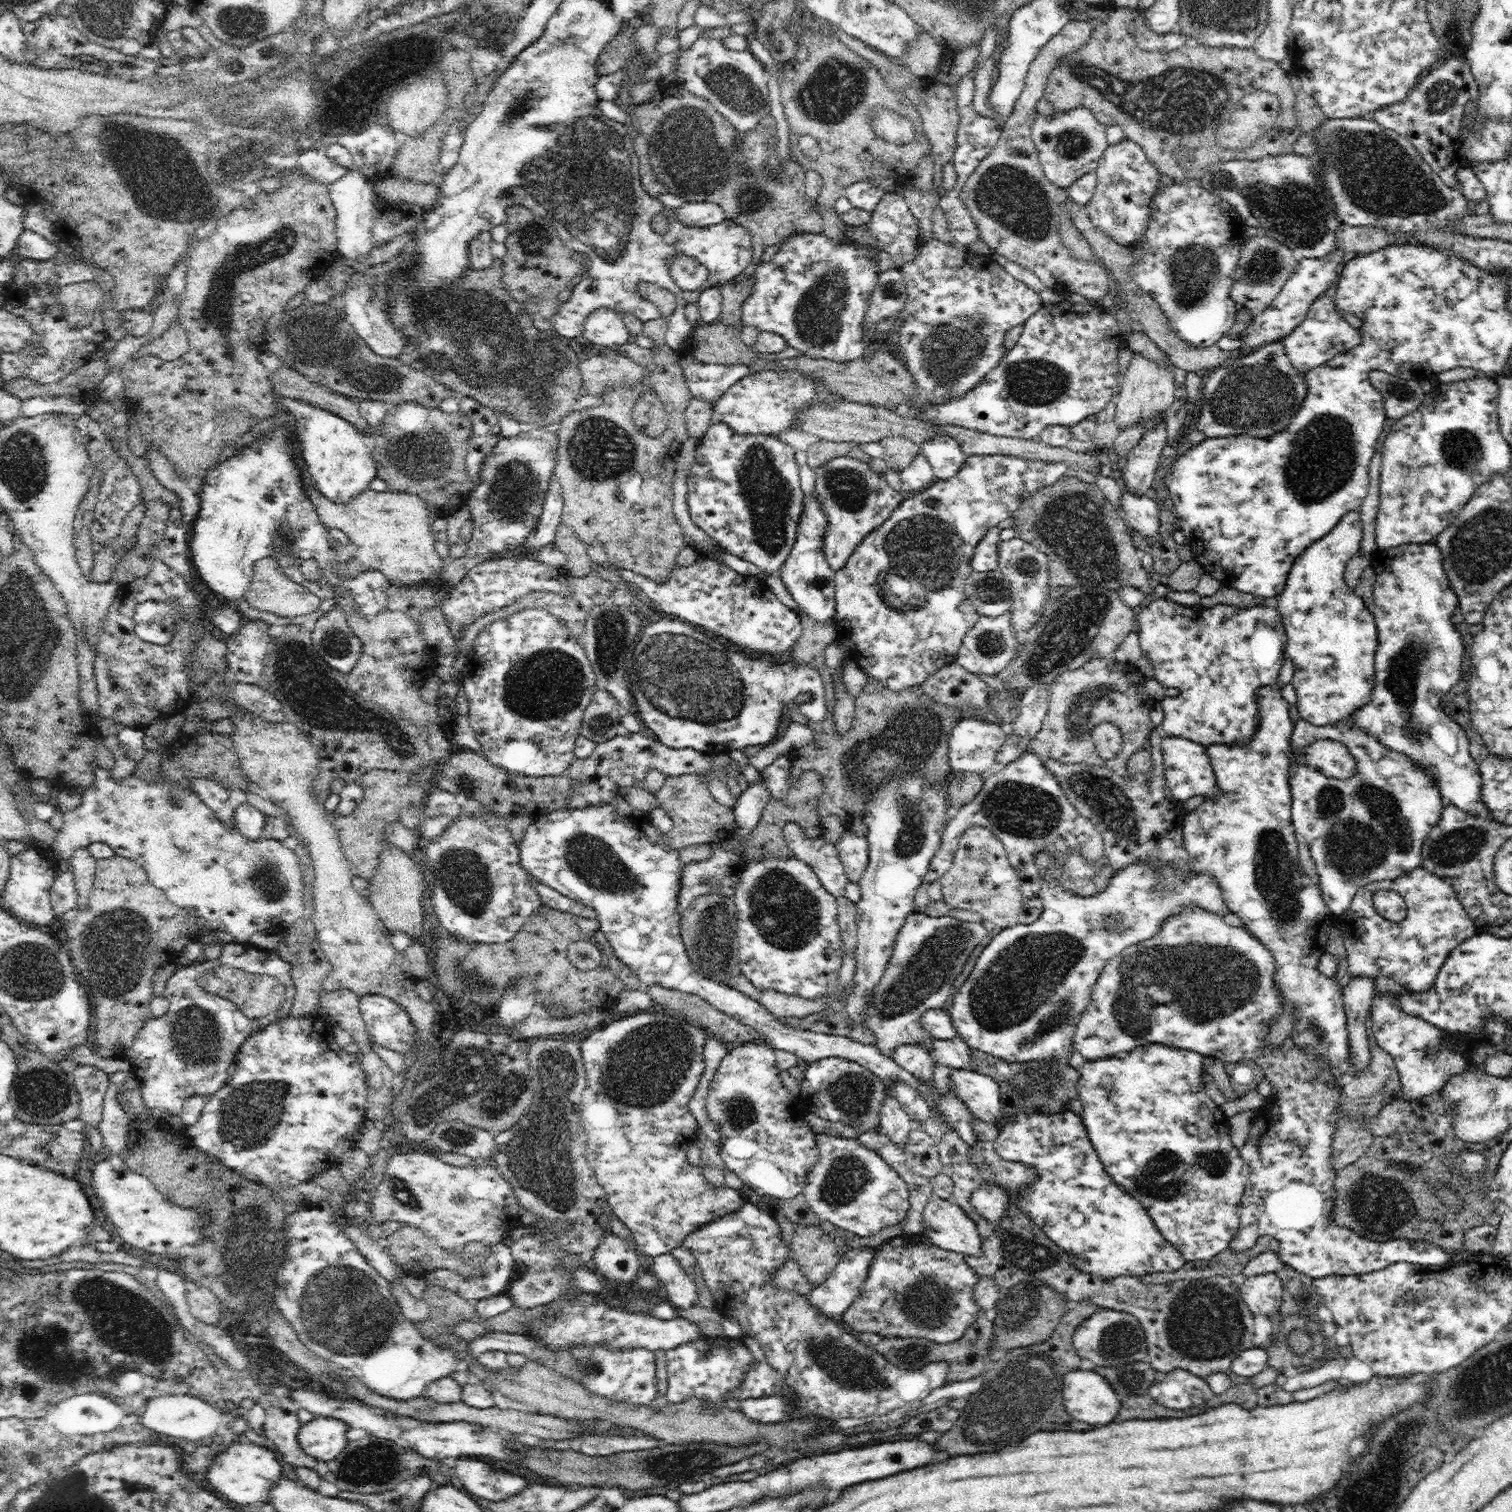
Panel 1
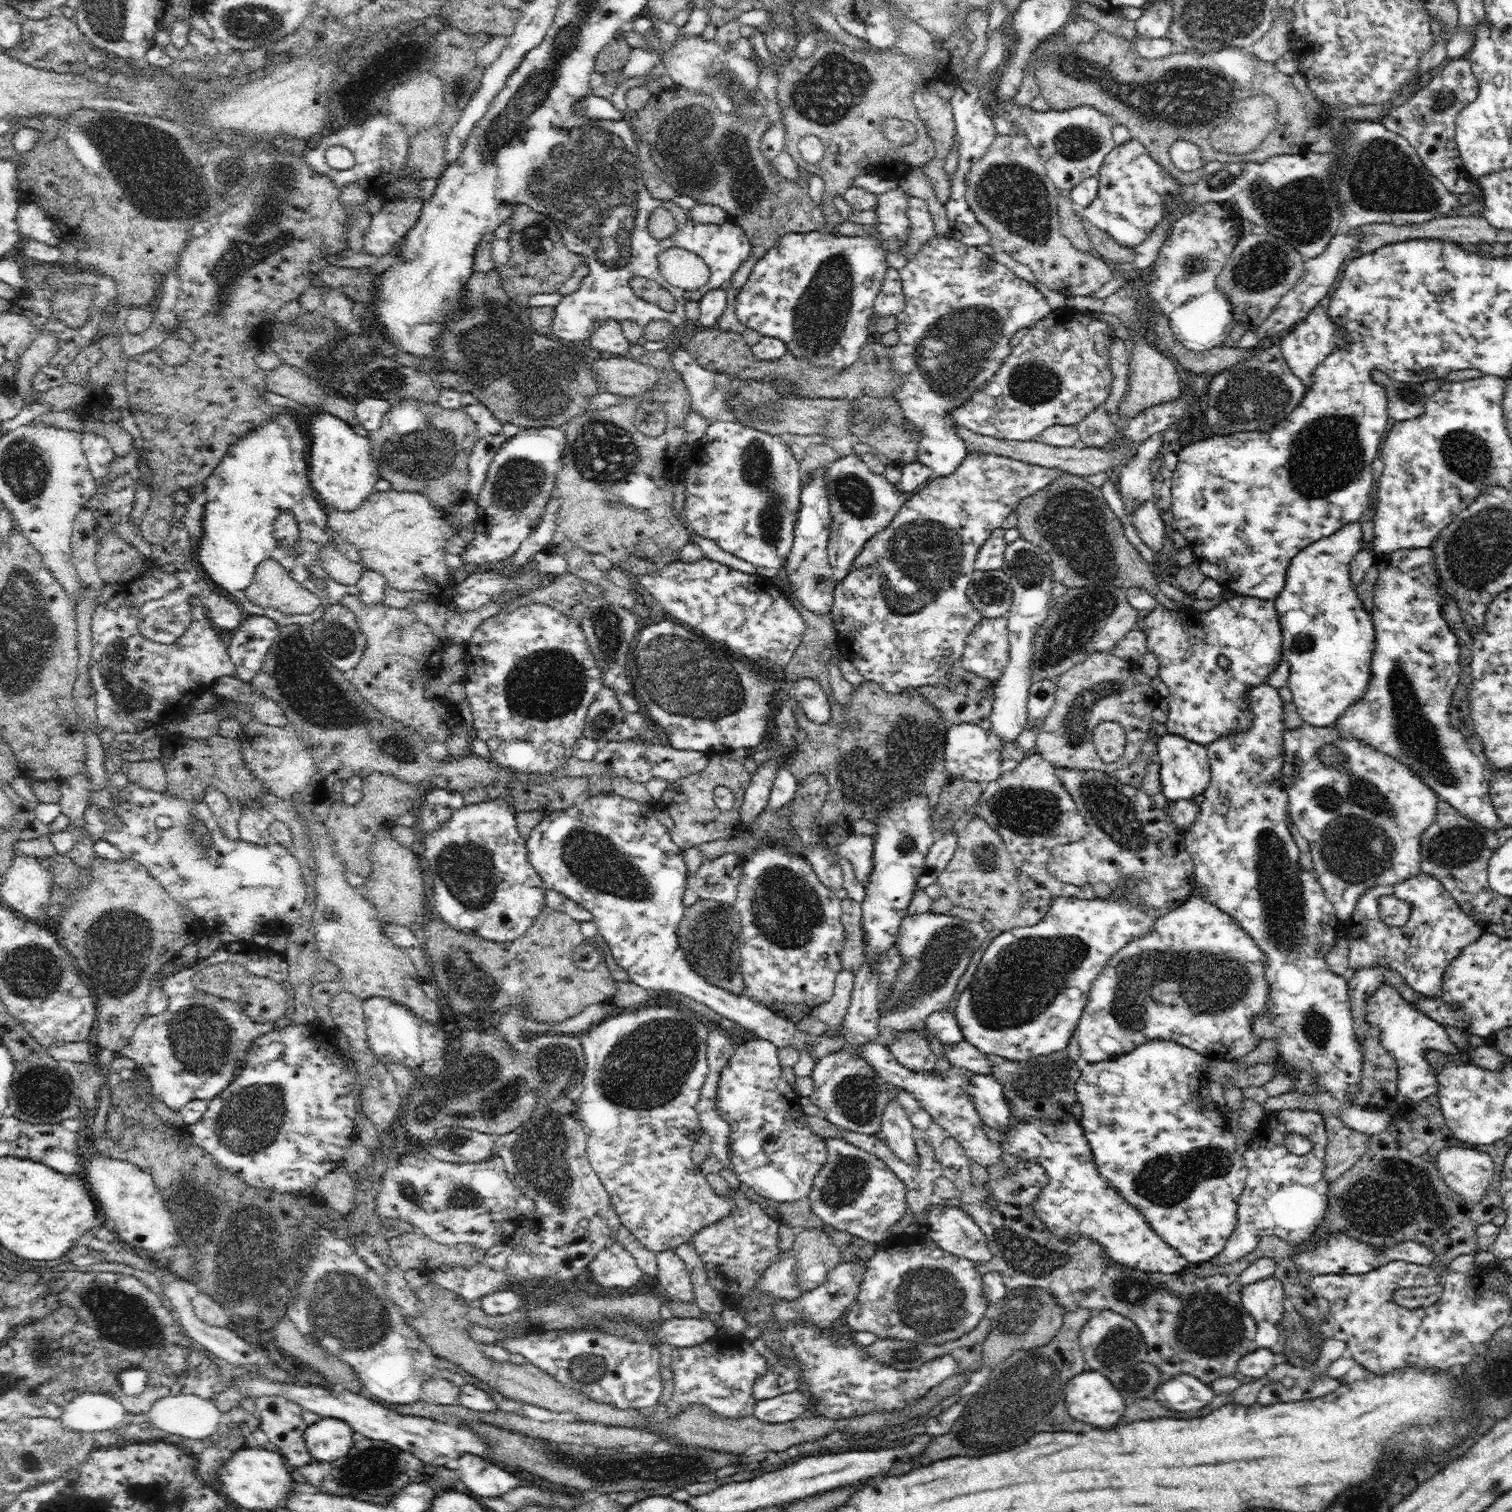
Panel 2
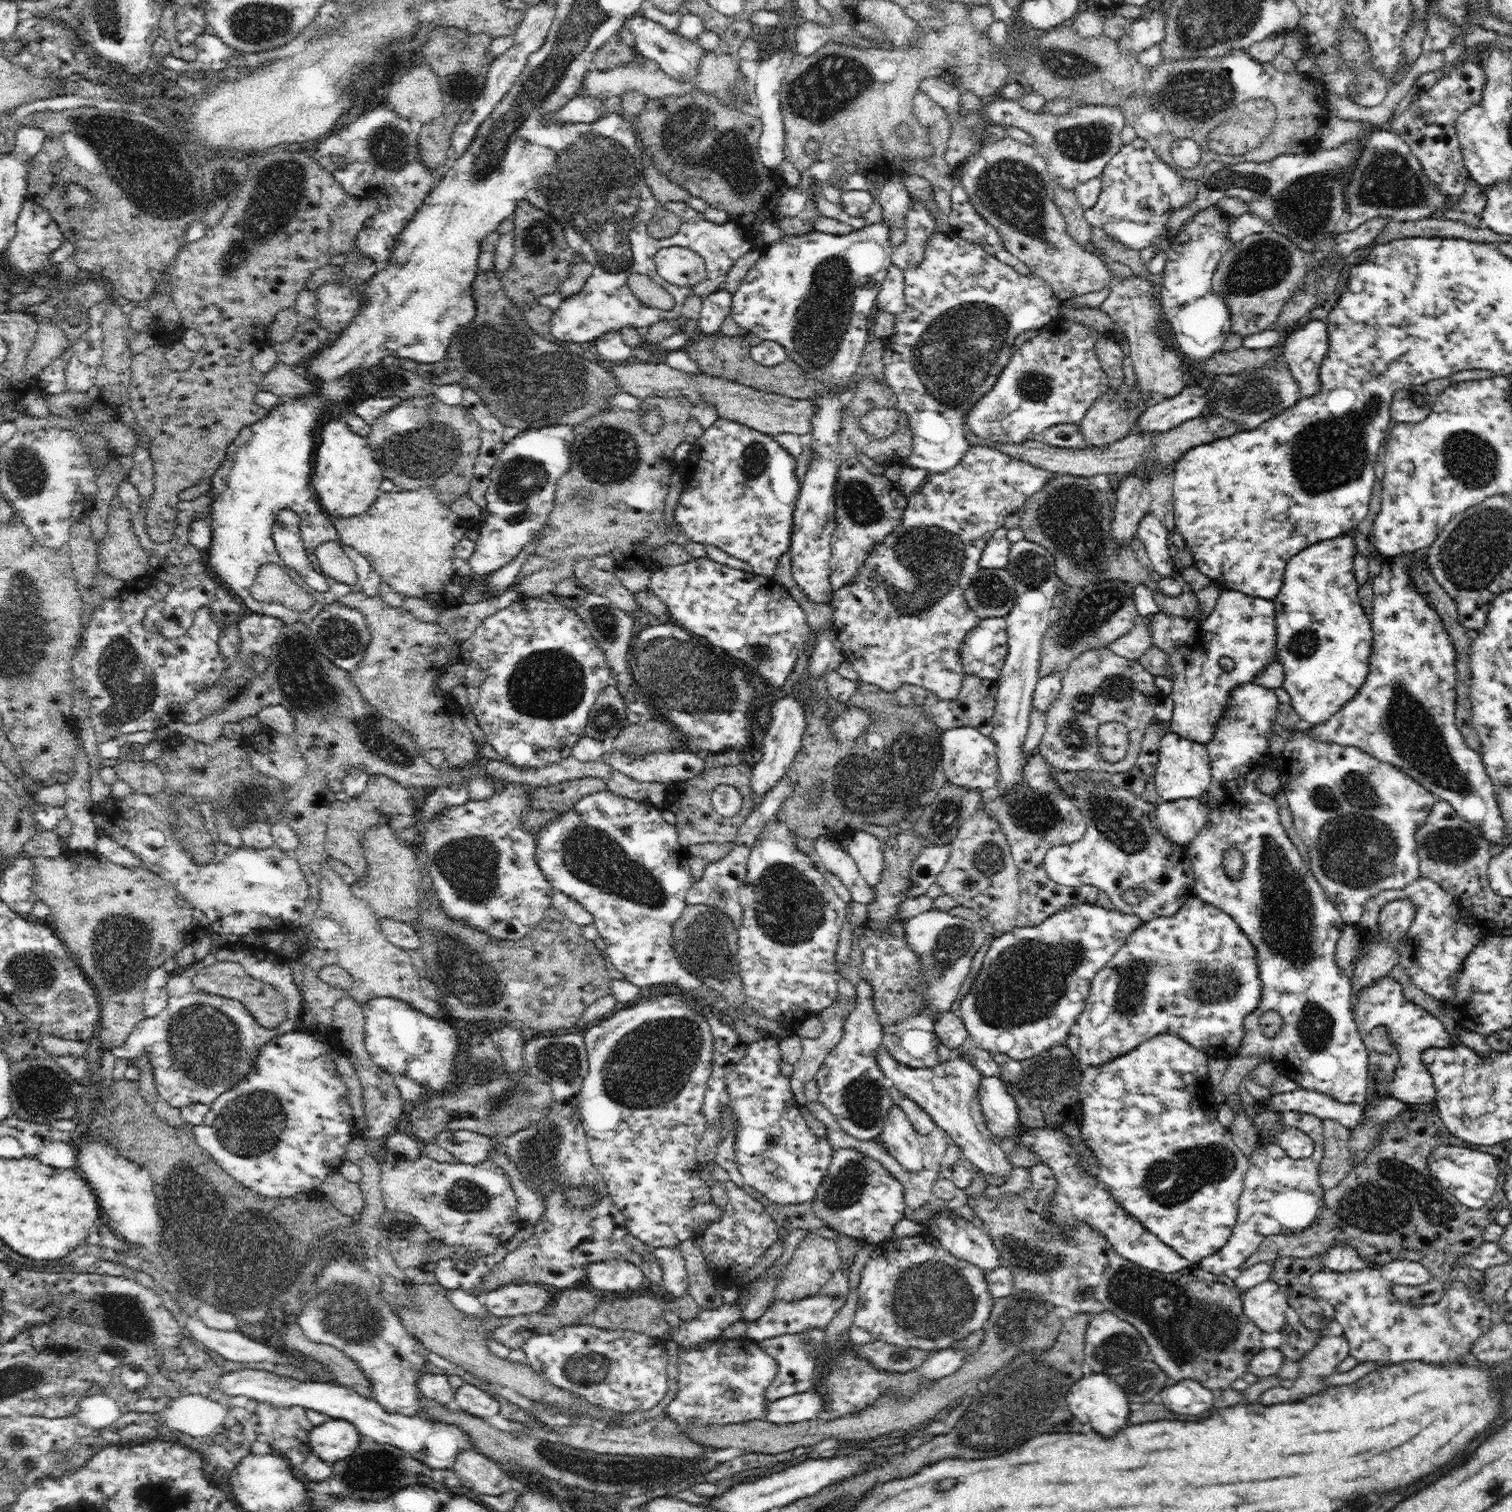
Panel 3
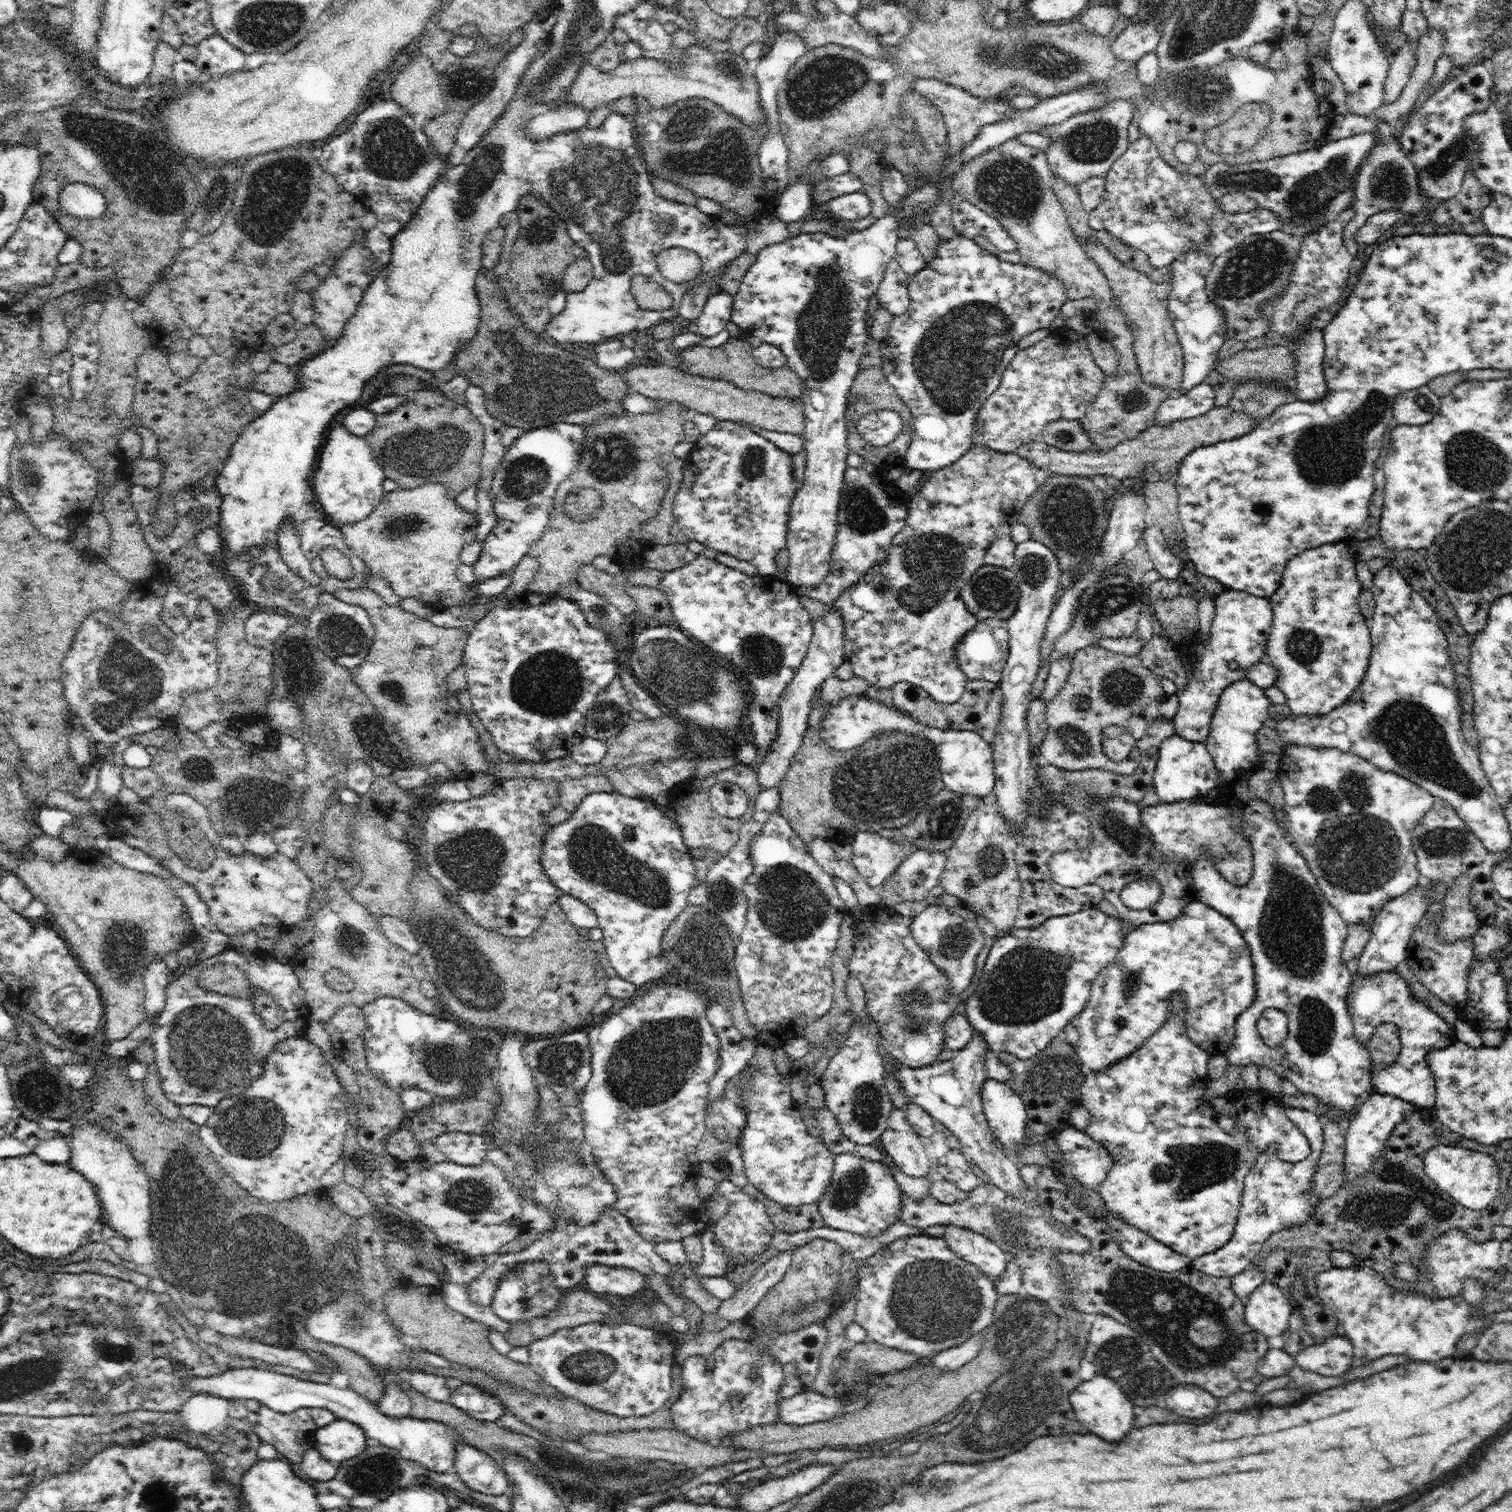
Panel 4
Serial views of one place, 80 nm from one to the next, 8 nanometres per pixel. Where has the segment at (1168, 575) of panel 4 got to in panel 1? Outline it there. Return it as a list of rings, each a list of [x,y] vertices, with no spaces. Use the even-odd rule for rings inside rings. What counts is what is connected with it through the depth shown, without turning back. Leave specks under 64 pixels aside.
[[[1122,488],[1122,509],[1125,512],[1125,522],[1139,532],[1144,538],[1154,538],[1160,528],[1158,518],[1159,507],[1148,496],[1138,497]]]

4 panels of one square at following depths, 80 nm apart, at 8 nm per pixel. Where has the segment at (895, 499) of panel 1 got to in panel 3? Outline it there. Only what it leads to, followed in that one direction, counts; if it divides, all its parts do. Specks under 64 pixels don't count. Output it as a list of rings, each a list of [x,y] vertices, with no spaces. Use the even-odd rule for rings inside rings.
[[[842,457],[842,462],[839,467],[838,479],[836,479],[835,487],[835,515],[836,515],[836,530],[831,538],[831,559],[830,559],[830,588],[829,592],[836,592],[838,588],[855,580],[859,574],[860,568],[867,562],[866,558],[870,556],[872,548],[876,544],[880,544],[902,520],[908,498],[904,492],[897,486],[896,483],[887,479],[885,475],[872,475],[868,470],[857,460]]]

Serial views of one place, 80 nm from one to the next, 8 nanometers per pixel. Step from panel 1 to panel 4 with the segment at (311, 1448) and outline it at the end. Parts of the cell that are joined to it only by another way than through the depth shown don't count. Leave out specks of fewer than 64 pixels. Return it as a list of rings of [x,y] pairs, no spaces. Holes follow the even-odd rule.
[[[336,1419],[315,1430],[314,1447],[326,1460],[342,1463],[365,1452],[369,1442],[364,1429],[346,1419]]]

